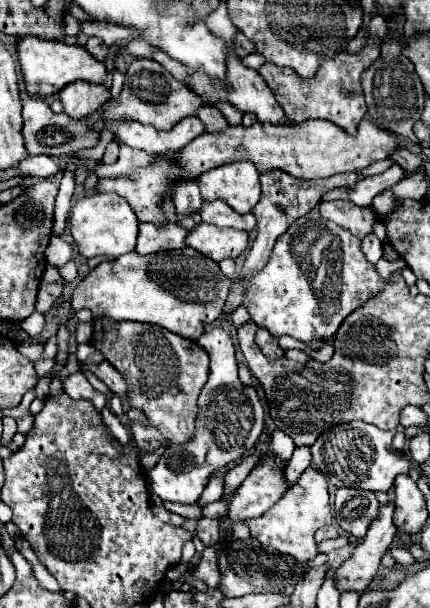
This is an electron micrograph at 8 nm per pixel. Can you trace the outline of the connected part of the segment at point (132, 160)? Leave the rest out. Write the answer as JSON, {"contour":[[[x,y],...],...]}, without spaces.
{"contour":[[[120,143],[120,157],[118,157],[118,161],[112,163],[112,165],[98,167],[98,177],[118,177],[118,175],[126,175],[132,169],[146,167],[150,163],[152,163],[152,155],[148,155],[144,151],[134,151],[128,145]]]}

